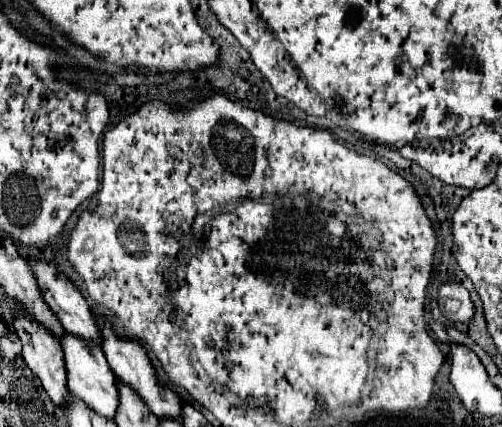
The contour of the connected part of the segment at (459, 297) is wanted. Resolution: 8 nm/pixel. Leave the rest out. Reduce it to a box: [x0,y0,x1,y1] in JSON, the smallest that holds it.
[438,282,474,324]

